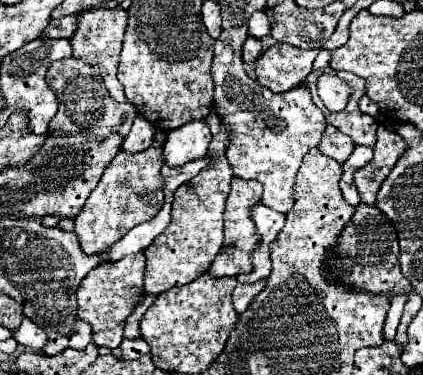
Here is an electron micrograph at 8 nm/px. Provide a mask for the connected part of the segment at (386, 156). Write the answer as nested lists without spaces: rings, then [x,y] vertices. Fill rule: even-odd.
[[[383,124],[377,128],[377,144],[375,144],[375,156],[363,170],[357,170],[355,174],[355,186],[361,194],[361,200],[367,206],[375,206],[377,192],[387,174],[393,170],[395,162],[401,158],[401,154],[407,150],[407,144],[399,134],[387,130]]]

